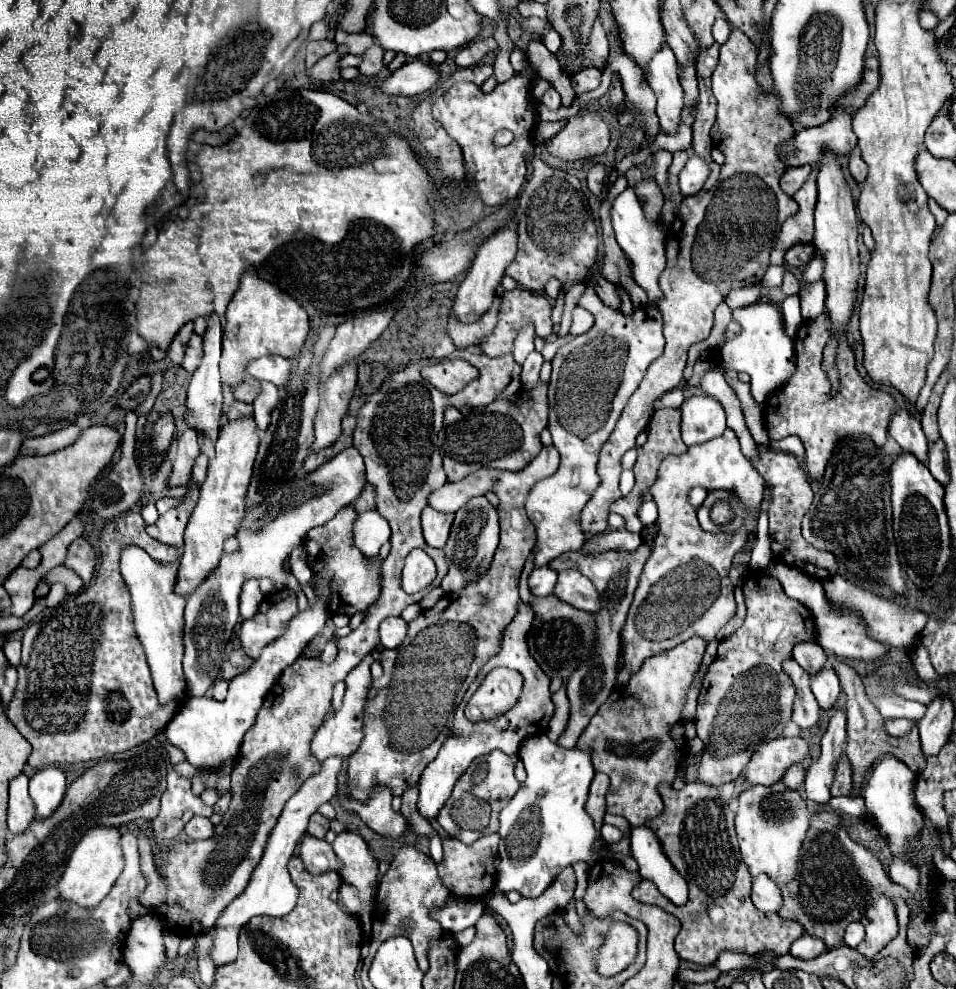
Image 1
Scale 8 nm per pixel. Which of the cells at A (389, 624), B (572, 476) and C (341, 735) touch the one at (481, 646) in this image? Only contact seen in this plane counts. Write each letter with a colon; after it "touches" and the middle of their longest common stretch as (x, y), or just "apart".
A: touches (402, 641)
B: touches (530, 491)
C: touches (363, 722)

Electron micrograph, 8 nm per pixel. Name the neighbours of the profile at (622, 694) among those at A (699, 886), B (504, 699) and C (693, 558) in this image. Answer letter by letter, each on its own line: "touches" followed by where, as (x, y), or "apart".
A: touches (662, 801)
B: apart
C: touches (670, 648)

